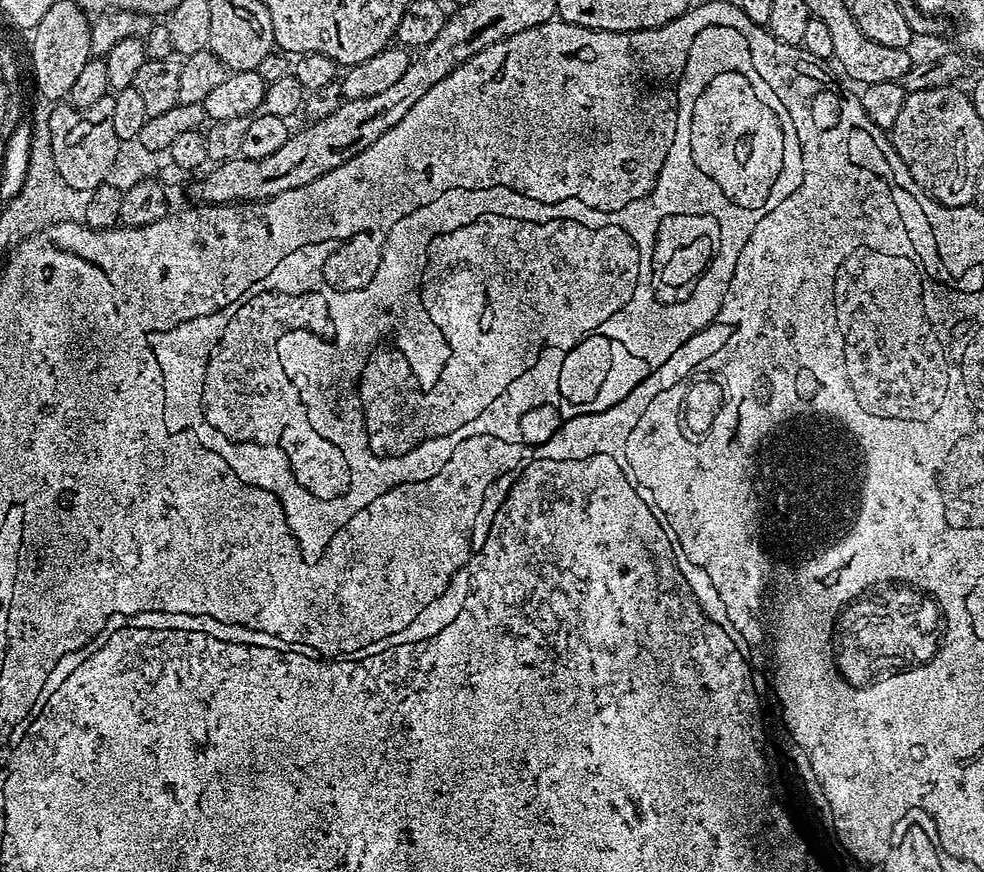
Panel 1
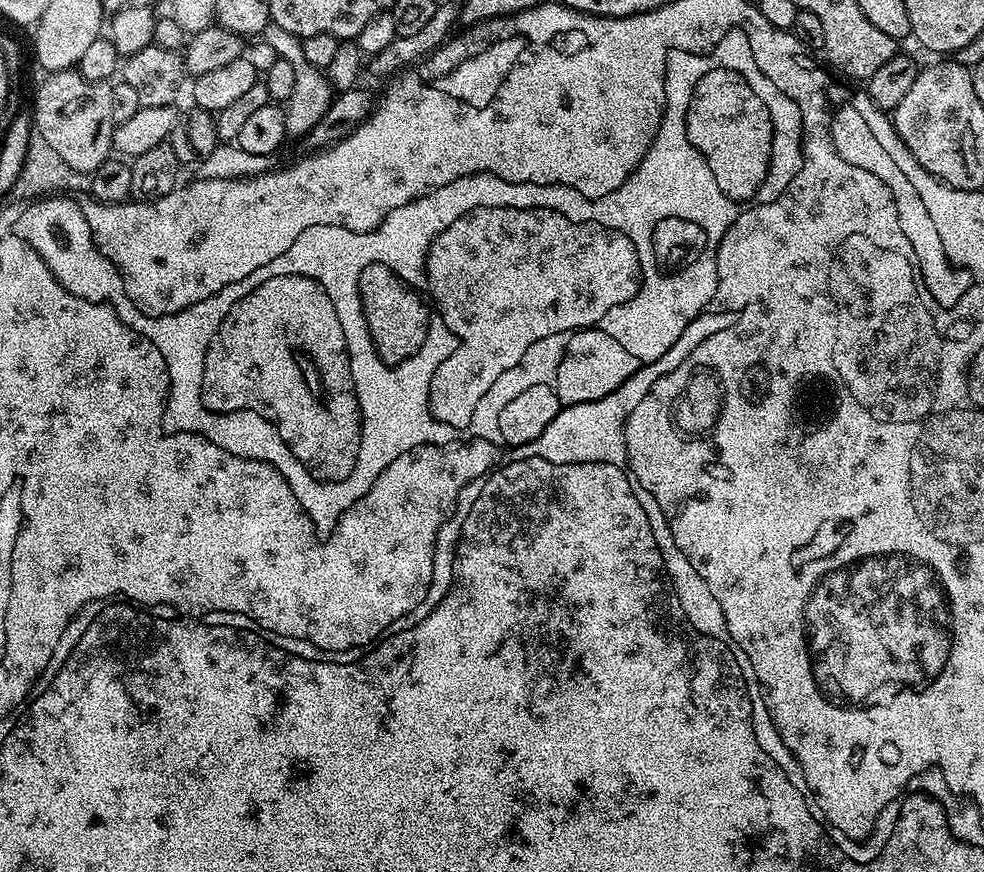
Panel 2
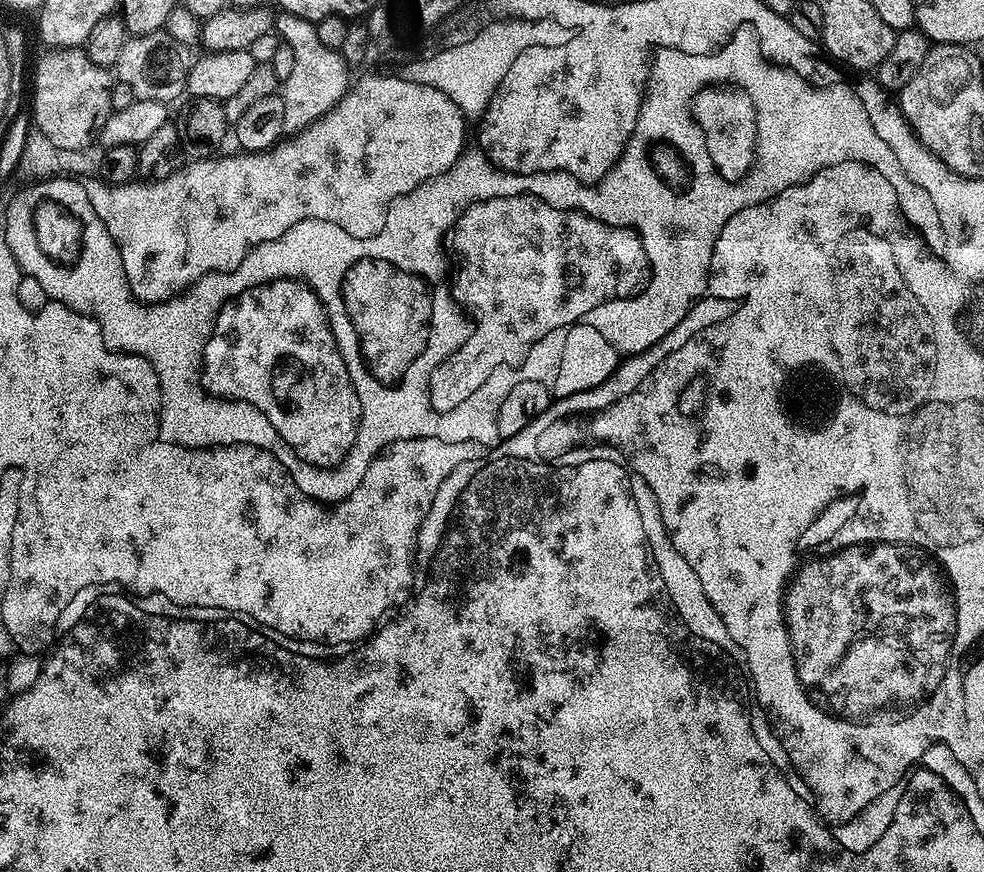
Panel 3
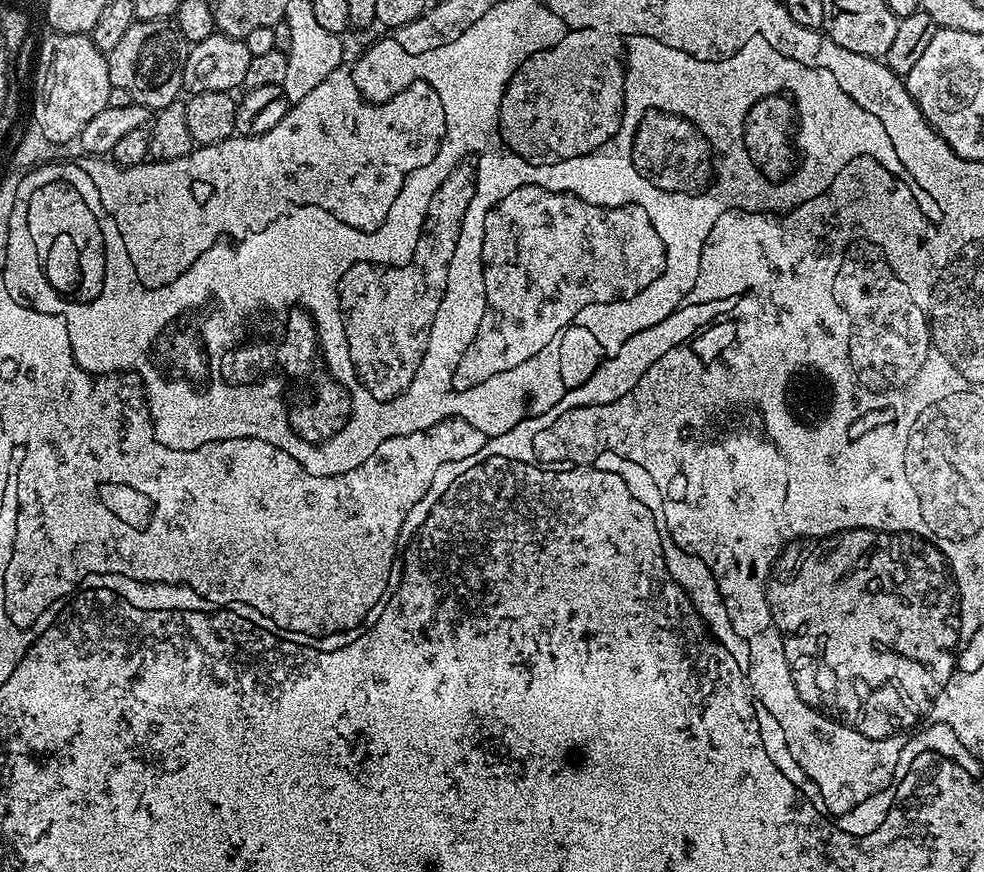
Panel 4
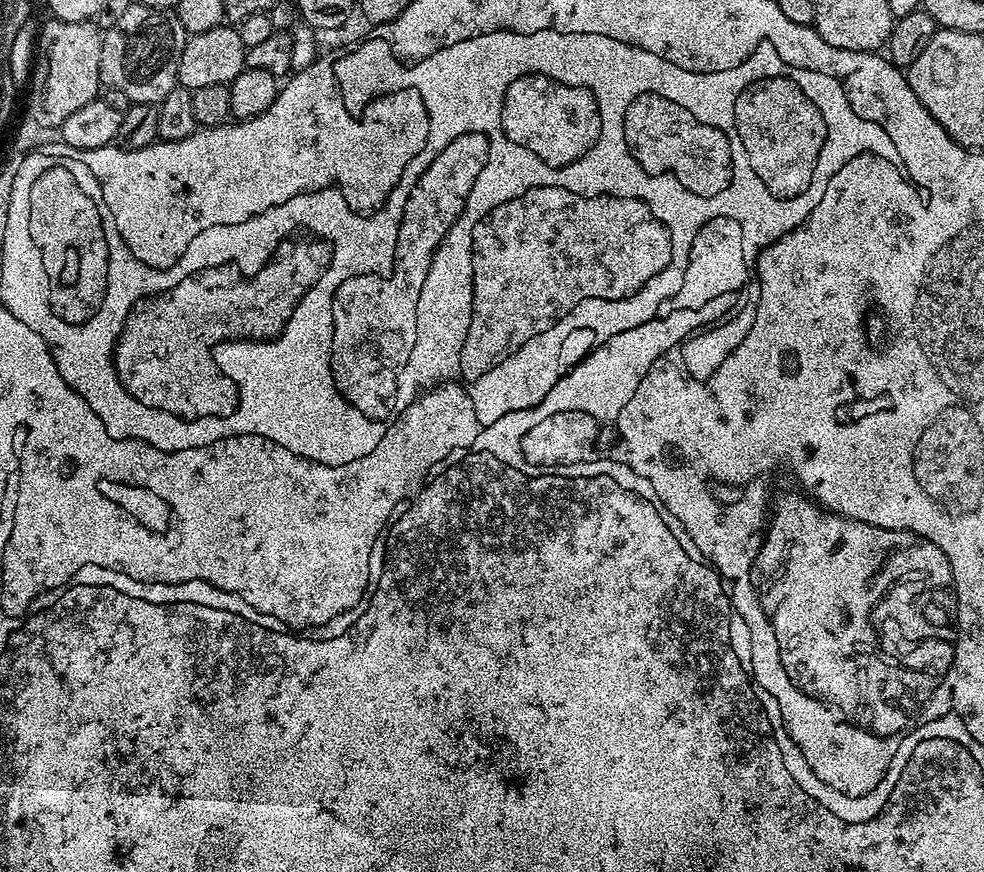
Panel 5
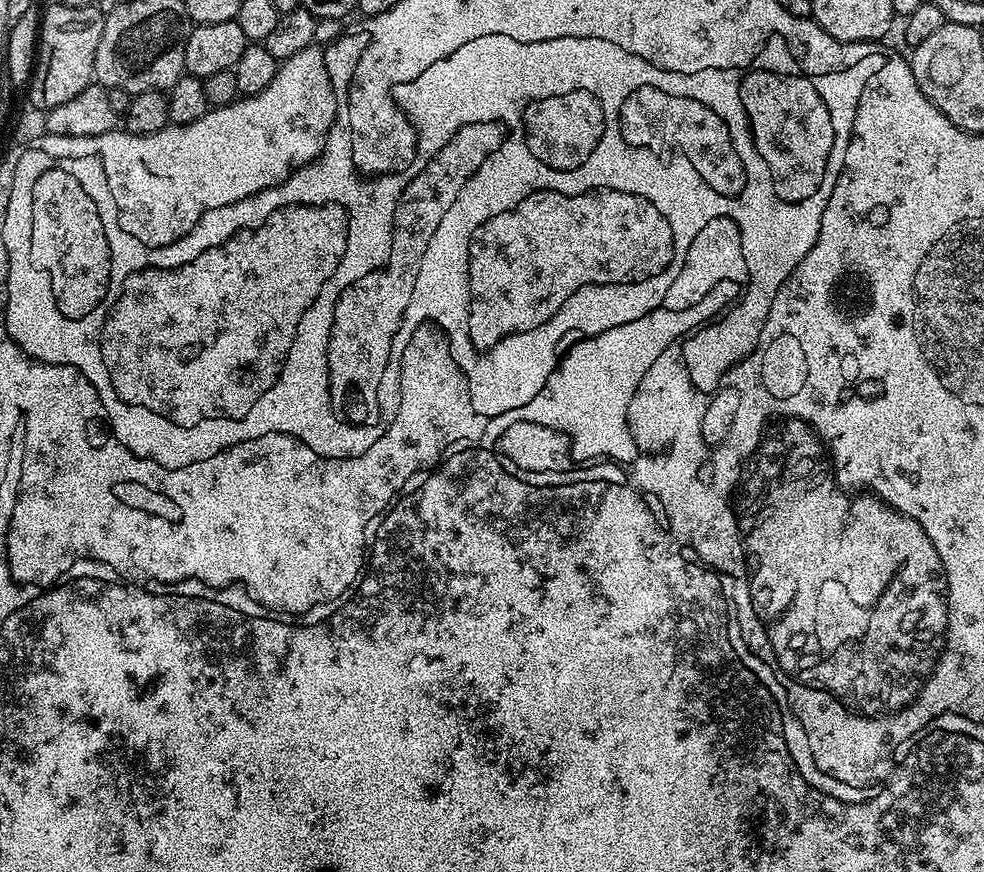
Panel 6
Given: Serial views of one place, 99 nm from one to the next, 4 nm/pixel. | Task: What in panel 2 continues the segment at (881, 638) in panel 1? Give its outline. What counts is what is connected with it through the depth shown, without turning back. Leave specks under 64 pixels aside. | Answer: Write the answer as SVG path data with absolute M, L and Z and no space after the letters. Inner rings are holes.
M882 558L878 562L871 564L865 564L864 568L860 568L854 573L844 573L843 575L827 575L815 588L812 589L812 597L808 599L808 605L804 607L804 618L806 621L806 635L808 638L808 646L813 655L814 667L817 675L820 677L821 684L824 684L833 695L846 696L851 699L861 699L866 696L870 691L879 691L879 687L876 684L876 670L874 670L874 658L876 658L876 622L892 622L894 618L910 618L910 628L914 628L918 632L918 628L924 628L924 632L920 636L932 636L932 640L928 640L928 646L922 646L922 648L928 648L930 654L934 656L934 666L936 662L940 662L940 668L936 668L936 672L932 672L932 675L936 678L938 676L945 676L948 673L949 665L952 664L953 658L944 658L944 652L940 654L938 652L938 642L936 642L936 634L942 632L944 634L944 624L948 624L948 620L944 620L944 604L940 604L940 587L942 586L940 580L934 574L916 574L916 572L925 572L924 570L918 570L914 568L912 563L904 561L902 558Z

